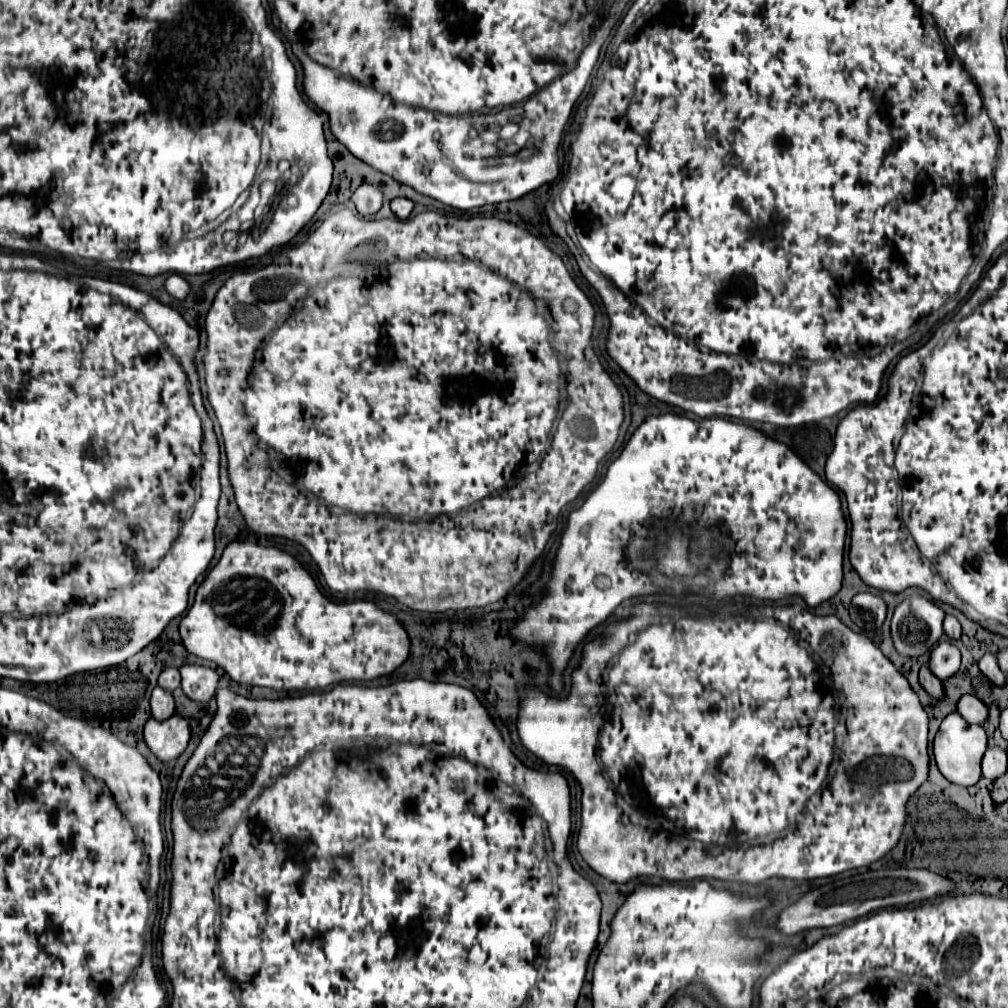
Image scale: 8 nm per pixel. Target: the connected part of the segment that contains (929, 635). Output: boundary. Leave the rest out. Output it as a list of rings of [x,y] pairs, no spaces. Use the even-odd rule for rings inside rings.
[[[923,596],[905,598],[891,618],[895,650],[907,658],[931,652],[943,636],[943,616],[943,610]]]

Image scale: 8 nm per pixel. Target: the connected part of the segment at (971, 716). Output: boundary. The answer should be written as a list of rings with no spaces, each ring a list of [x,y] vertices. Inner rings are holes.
[[[963,696],[957,704],[957,712],[971,724],[985,724],[989,718],[989,708],[977,696]]]

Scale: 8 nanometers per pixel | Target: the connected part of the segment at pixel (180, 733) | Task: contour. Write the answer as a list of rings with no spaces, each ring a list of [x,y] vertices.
[[[179,714],[171,716],[165,722],[155,722],[153,718],[149,718],[149,722],[145,724],[145,744],[161,762],[177,760],[187,748],[189,736],[189,724]]]

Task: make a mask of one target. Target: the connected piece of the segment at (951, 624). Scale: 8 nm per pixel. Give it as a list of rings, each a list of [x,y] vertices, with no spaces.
[[[953,616],[945,618],[945,634],[951,640],[959,640],[961,638],[961,624],[957,622],[957,618],[953,618]]]

